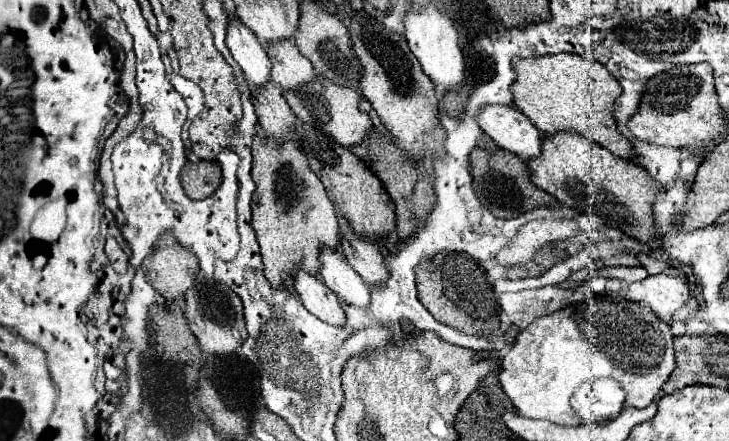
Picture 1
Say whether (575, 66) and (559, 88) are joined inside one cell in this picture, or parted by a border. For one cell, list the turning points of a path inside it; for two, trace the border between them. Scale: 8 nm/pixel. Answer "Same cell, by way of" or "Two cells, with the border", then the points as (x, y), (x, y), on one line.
Same cell, by way of (564, 89)

